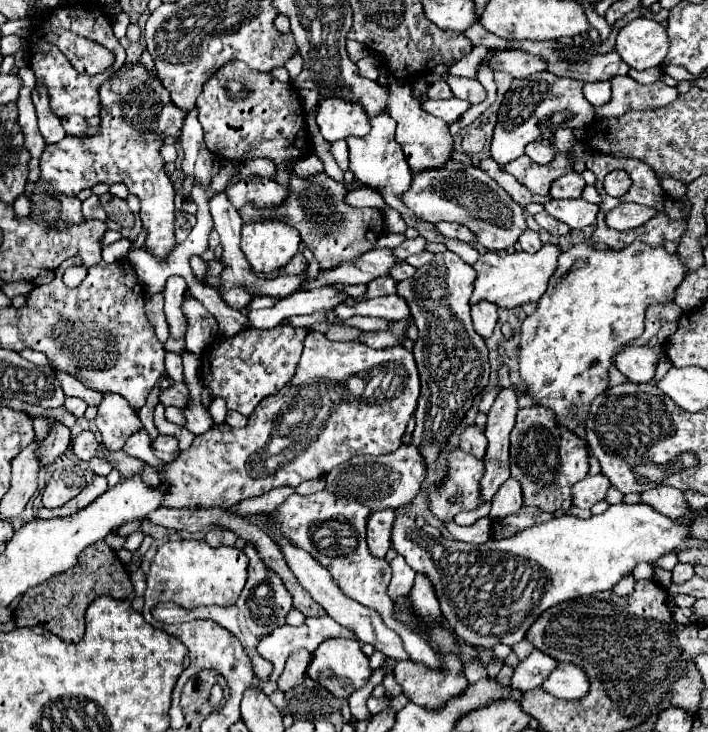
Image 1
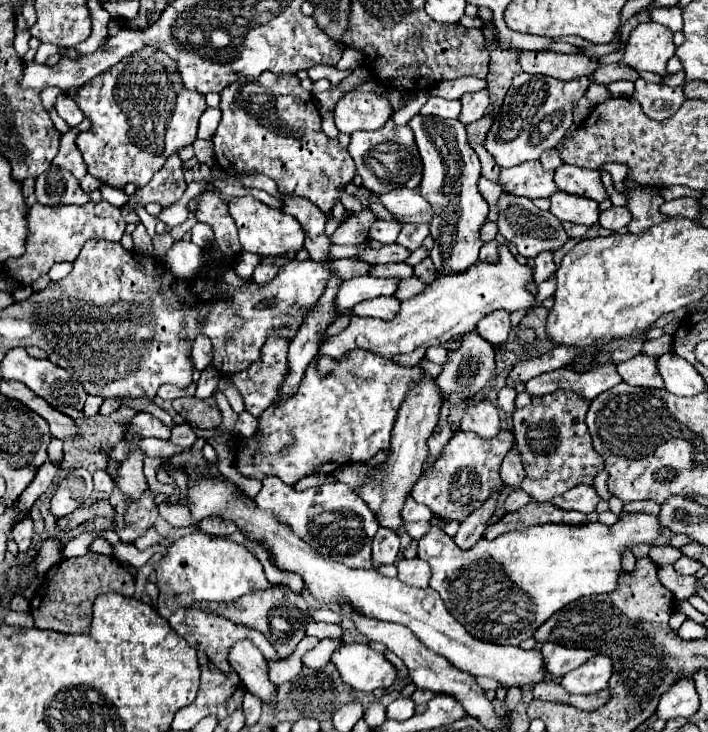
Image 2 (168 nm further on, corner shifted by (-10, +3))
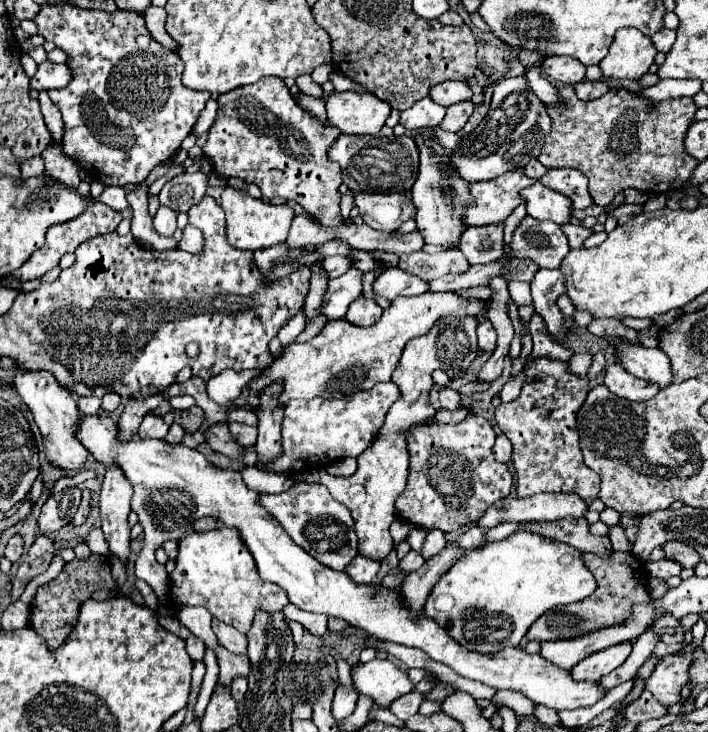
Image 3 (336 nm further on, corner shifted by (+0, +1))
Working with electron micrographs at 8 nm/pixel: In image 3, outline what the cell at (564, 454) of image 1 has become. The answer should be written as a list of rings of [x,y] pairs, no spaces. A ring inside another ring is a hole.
[[[534,358],[526,368],[526,382],[520,398],[496,408],[496,422],[514,448],[512,466],[518,498],[538,492],[574,492],[586,504],[598,498],[600,480],[598,474],[586,468],[582,460],[576,428],[576,414],[588,392],[588,378],[568,374],[566,362]]]

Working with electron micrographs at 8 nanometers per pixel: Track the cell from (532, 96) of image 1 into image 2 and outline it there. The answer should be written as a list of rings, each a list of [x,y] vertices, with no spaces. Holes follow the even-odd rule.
[[[526,72],[514,76],[512,86],[504,96],[502,108],[492,128],[488,130],[484,148],[494,156],[500,168],[512,168],[528,160],[538,160],[544,150],[554,148],[564,138],[568,128],[572,126],[574,102],[586,94],[588,86],[588,78],[560,82],[556,78],[530,76]]]

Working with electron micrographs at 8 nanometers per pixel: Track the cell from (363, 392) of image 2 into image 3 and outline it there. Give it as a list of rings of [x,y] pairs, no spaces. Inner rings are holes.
[[[392,382],[376,384],[366,392],[356,392],[350,396],[340,396],[330,400],[320,396],[318,400],[310,402],[290,400],[282,424],[282,454],[274,458],[270,464],[258,464],[258,468],[274,474],[290,474],[290,470],[312,472],[326,468],[328,462],[340,458],[348,456],[356,458],[376,440],[388,408],[396,400],[398,400],[398,386]]]

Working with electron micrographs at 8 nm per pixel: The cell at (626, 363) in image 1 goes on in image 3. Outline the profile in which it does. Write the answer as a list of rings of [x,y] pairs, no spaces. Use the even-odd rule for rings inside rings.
[[[614,362],[606,368],[604,384],[610,388],[612,394],[616,394],[620,398],[626,398],[626,400],[632,400],[632,402],[650,400],[660,390],[660,386],[650,386],[650,382],[632,376],[618,362]]]

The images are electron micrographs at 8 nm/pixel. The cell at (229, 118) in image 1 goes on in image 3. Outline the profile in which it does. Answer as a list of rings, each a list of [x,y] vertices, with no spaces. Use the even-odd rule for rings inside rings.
[[[266,76],[256,84],[234,88],[218,98],[218,116],[214,126],[208,130],[206,144],[202,148],[204,156],[210,160],[216,174],[224,178],[242,178],[256,184],[266,200],[296,200],[304,210],[308,210],[322,226],[340,226],[340,184],[342,172],[338,164],[328,158],[328,150],[338,138],[338,128],[322,126],[314,116],[298,106],[288,86],[278,76]]]

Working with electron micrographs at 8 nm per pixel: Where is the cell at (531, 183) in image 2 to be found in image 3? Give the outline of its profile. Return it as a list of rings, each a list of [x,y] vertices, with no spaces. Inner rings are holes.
[[[524,168],[514,172],[506,172],[494,180],[470,184],[470,192],[474,196],[474,206],[468,208],[464,222],[470,226],[482,224],[498,224],[504,222],[512,210],[522,204],[520,190],[536,182],[524,174]]]

